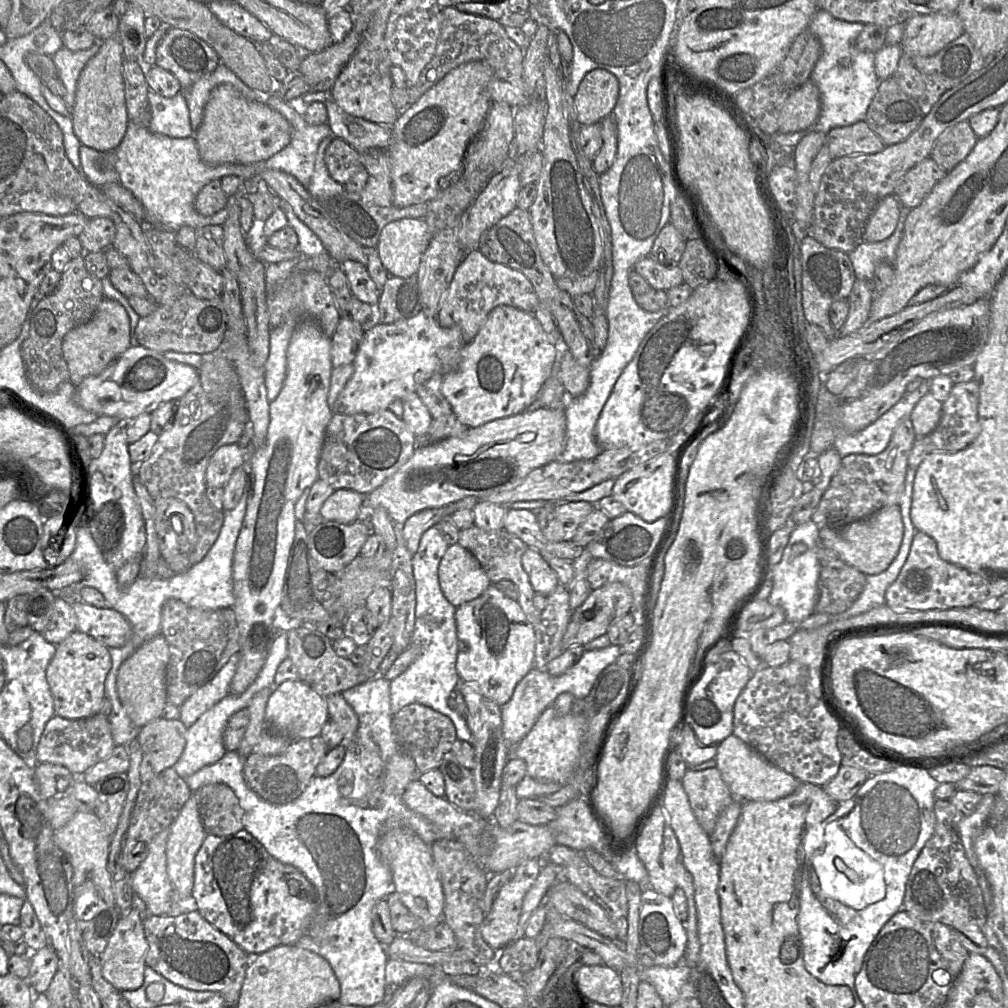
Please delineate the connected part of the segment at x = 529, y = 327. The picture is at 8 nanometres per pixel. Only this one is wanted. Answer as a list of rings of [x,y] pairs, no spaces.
[[[500,305],[490,312],[474,339],[464,345],[457,368],[444,374],[441,392],[458,420],[475,428],[529,409],[557,366],[557,345],[533,313]]]

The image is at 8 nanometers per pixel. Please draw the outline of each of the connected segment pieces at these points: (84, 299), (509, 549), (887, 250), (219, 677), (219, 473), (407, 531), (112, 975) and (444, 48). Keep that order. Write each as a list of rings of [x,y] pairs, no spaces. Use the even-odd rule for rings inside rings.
[[[84,257],[71,259],[61,273],[58,287],[43,298],[32,312],[29,335],[21,346],[25,374],[36,391],[51,393],[69,380],[68,365],[62,352],[63,338],[73,328],[88,322],[103,298],[101,280],[87,271]]]
[[[475,525],[460,530],[458,543],[475,556],[491,583],[509,580],[518,587],[519,597],[517,602],[530,624],[535,627],[540,622],[541,611],[533,604],[535,591],[522,566],[522,555],[528,546],[520,538],[505,529],[483,530]]]
[[[901,206],[897,227],[890,237],[878,242],[862,242],[848,253],[856,279],[872,282],[875,267],[879,262],[894,263],[909,211],[909,208]]]
[[[236,654],[207,684],[193,693],[180,707],[180,720],[190,728],[206,711],[230,694],[230,684],[240,656]]]
[[[238,443],[221,446],[208,463],[206,469],[207,487],[224,488],[234,470],[244,466],[245,462],[246,454]]]
[[[453,502],[433,509],[424,509],[408,518],[404,525],[403,537],[412,555],[418,550],[421,538],[429,528],[456,512],[454,506]]]
[[[138,911],[121,915],[106,949],[100,954],[104,978],[120,991],[138,989],[144,982],[148,942],[144,923]]]
[[[454,6],[441,8],[439,21],[440,35],[435,53],[421,71],[416,84],[406,87],[408,106],[439,83],[449,71],[471,61],[483,61],[491,67],[493,75],[488,84],[488,95],[492,102],[505,102],[513,109],[528,102],[528,88],[523,78],[524,49],[509,38],[499,21],[461,12]]]

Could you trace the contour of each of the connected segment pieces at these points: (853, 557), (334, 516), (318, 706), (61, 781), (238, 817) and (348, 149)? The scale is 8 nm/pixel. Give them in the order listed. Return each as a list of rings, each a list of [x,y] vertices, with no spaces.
[[[891,505],[842,528],[822,528],[819,530],[819,539],[822,546],[832,550],[845,563],[865,575],[875,575],[885,571],[893,562],[899,551],[903,533],[900,507]]]
[[[338,489],[323,503],[320,516],[325,521],[352,523],[360,520],[366,508],[366,495],[351,489]]]
[[[300,679],[286,681],[278,687],[272,686],[270,688],[272,693],[265,712],[267,731],[282,735],[292,742],[311,739],[320,735],[324,725],[330,719],[326,698],[319,695]]]
[[[37,763],[34,773],[40,793],[46,799],[63,794],[74,782],[74,774],[58,764]]]
[[[221,783],[209,784],[194,793],[208,834],[231,836],[244,829],[244,810],[229,786]]]
[[[334,137],[325,150],[324,160],[330,176],[346,184],[362,167],[359,152],[340,138]]]

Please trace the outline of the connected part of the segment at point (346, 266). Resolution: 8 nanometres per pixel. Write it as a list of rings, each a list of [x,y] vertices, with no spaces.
[[[346,260],[337,264],[348,279],[352,296],[361,302],[376,307],[381,291],[371,279],[367,267],[360,262],[352,260]]]

